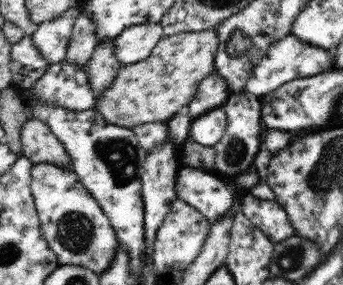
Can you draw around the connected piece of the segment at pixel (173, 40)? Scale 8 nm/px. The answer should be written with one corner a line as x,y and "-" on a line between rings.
214,28
163,36
148,58
120,67
112,86
96,95
94,109
108,123
120,127
132,128
149,122
165,123
176,112
185,111
200,82
214,73
218,44
220,40

